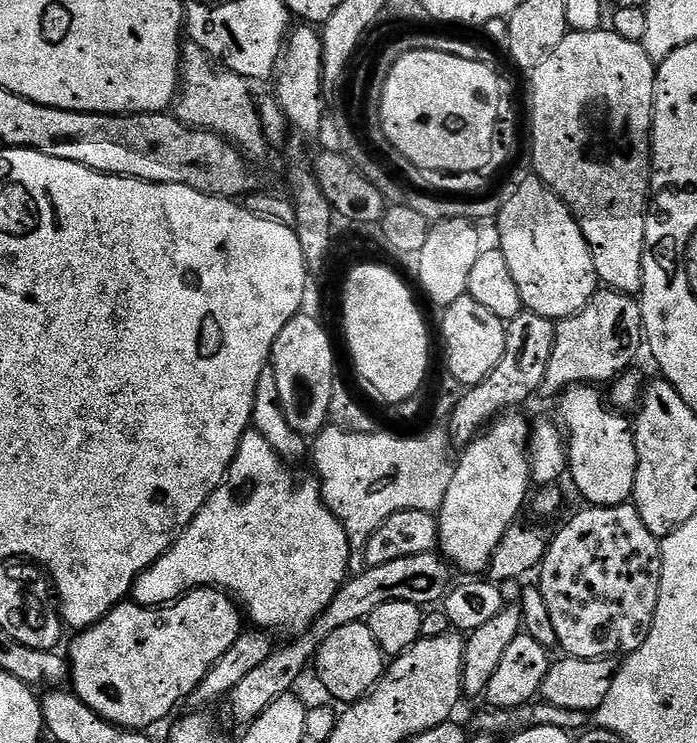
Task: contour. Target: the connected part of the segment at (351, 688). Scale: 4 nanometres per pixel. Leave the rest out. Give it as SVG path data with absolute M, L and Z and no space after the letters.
M361 622L342 626L342 630L334 630L334 634L322 642L314 661L314 672L315 668L321 686L334 699L341 700L341 705L347 706L355 704L376 687L376 683L385 674L386 657L374 634L370 634L367 623Z

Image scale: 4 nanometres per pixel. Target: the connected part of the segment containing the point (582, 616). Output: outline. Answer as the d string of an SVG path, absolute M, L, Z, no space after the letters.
M631 503L610 506L609 508L585 507L585 512L580 512L557 536L551 537L548 552L538 569L538 585L546 600L546 607L550 612L551 624L554 625L554 632L557 634L557 642L564 656L573 656L583 660L593 660L603 656L623 658L628 653L638 650L642 642L650 634L650 626L654 622L654 610L658 610L658 590L662 582L662 554L660 553L660 540L650 530L646 530L646 522L642 522L642 514Z

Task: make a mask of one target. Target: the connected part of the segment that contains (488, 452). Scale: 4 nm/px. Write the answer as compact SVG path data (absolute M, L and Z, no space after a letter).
M505 414L489 423L488 427L463 449L464 452L458 456L455 465L450 490L446 490L446 498L442 502L438 513L440 522L439 551L449 564L460 568L464 574L480 574L487 569L492 561L494 550L502 542L508 529L517 523L519 514L526 508L528 496L528 484L533 483L532 466L529 453L526 451L526 439L530 430L520 414Z

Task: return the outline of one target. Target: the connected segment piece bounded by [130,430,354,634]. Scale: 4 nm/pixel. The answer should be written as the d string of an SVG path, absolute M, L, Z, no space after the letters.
M254 430L245 432L236 451L234 462L218 486L218 490L214 490L214 494L210 494L210 498L204 503L202 510L198 510L198 514L188 523L184 533L172 543L172 548L163 552L145 572L139 572L132 584L131 599L144 608L159 608L165 604L171 604L174 600L179 600L182 594L193 592L195 588L218 588L238 601L241 609L246 610L247 619L249 616L256 623L253 625L257 629L273 630L272 628L277 628L280 632L292 632L291 634L305 632L312 625L313 620L317 620L324 613L326 606L330 606L334 594L338 594L338 590L345 580L349 579L348 563L354 559L354 553L342 522L338 522L336 515L325 506L324 499L320 496L319 483L312 479L296 484L296 480L288 468L291 467L274 451L270 442L266 442L266 438L262 438L262 434L258 434Z

